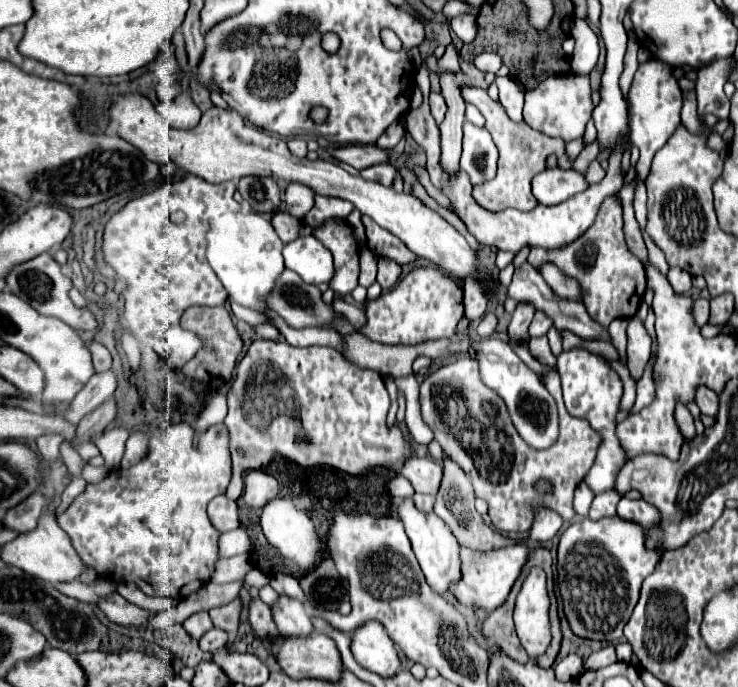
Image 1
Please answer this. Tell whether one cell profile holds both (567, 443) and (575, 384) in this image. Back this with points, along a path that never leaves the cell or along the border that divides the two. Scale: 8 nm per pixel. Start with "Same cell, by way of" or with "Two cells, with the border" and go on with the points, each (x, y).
Two cells, with the border (555, 369), (561, 378), (563, 399), (568, 412), (572, 416), (585, 418), (590, 423), (590, 426), (601, 434), (603, 442), (598, 450)

